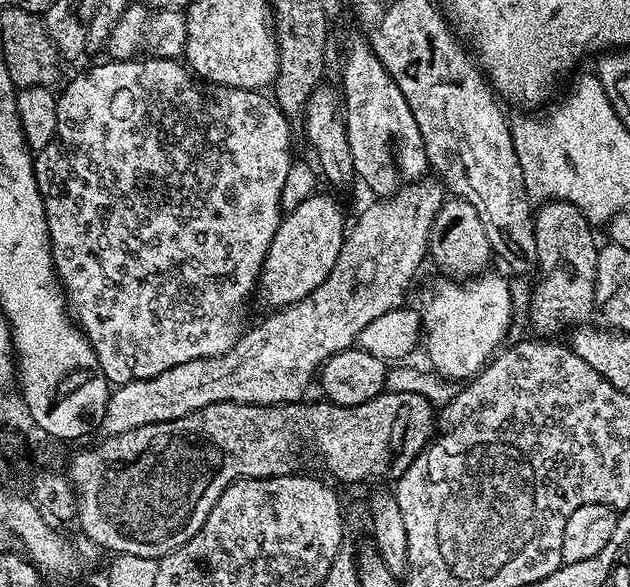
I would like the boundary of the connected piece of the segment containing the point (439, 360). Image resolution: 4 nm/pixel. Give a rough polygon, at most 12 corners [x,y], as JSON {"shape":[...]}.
{"shape":[[493,271],[440,279],[422,308],[439,376],[468,379],[512,316]]}

